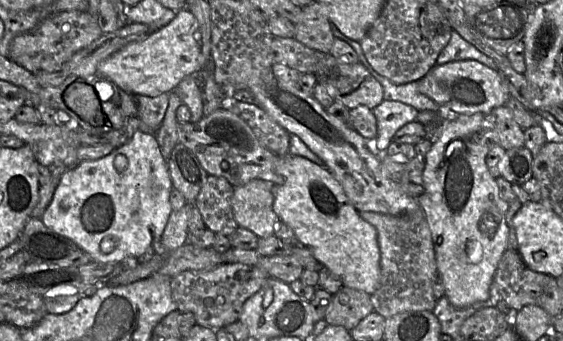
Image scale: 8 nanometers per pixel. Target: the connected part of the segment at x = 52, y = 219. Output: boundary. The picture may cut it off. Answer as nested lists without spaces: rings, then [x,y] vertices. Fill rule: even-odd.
[[[137,130],[128,143],[115,148],[108,155],[100,159],[81,161],[65,172],[41,220],[48,228],[73,241],[91,257],[92,261],[110,264],[134,261],[156,242],[162,242],[162,235],[172,212],[169,201],[172,190],[167,161],[162,155],[156,137],[154,134]],[[119,154],[125,155],[128,159],[124,170],[117,170],[113,163]],[[106,237],[115,238],[117,243],[114,250],[109,253],[104,253],[100,248],[101,241]]]

